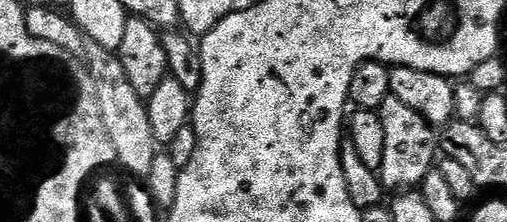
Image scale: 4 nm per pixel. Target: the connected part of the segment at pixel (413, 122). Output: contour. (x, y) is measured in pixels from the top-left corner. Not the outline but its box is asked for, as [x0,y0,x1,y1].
[377,94,437,193]

